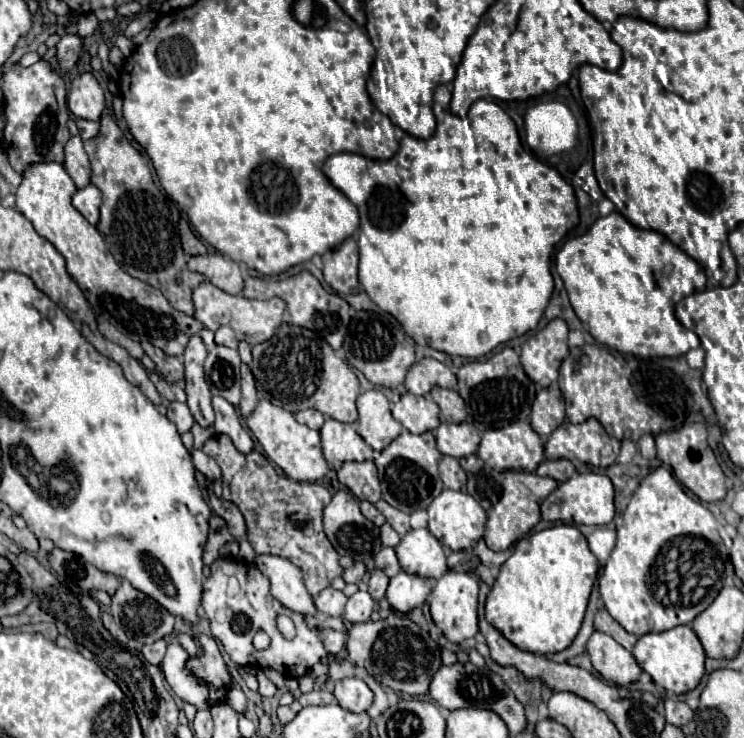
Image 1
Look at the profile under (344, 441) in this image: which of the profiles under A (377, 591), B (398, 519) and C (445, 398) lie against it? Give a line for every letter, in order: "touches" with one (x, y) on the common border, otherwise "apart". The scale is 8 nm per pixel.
A: apart
B: apart
C: apart

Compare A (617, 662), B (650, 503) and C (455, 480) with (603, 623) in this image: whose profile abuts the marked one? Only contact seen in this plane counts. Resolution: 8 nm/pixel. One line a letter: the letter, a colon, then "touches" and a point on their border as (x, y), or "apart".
A: touches (614, 639)
B: touches (618, 621)
C: apart

